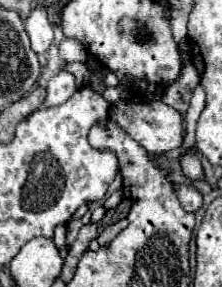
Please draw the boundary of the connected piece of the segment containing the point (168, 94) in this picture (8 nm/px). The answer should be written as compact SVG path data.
M187 61L183 65L183 71L179 75L177 81L173 81L171 85L165 87L163 91L163 103L167 103L169 107L177 109L181 115L187 113L187 107L189 107L189 101L191 101L191 95L193 95L193 89L199 85L199 73L197 69L193 67L191 61Z

